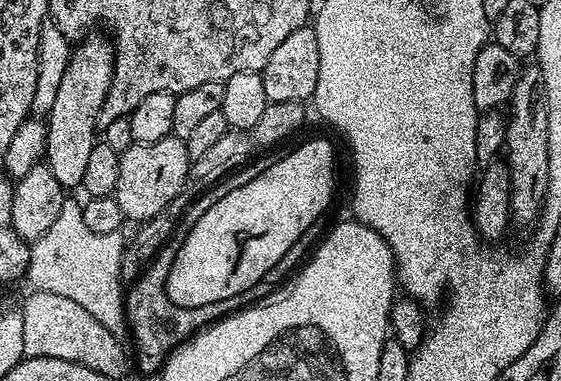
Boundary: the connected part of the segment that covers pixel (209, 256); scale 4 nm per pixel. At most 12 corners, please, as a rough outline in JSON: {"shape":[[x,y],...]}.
{"shape":[[313,138],[222,194],[167,276],[179,308],[256,287],[322,220],[337,154]]}

